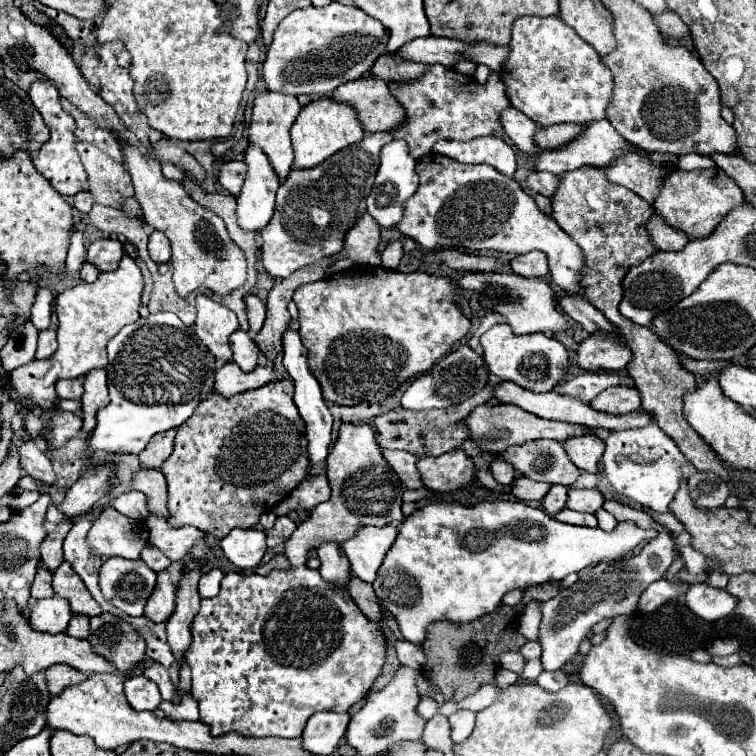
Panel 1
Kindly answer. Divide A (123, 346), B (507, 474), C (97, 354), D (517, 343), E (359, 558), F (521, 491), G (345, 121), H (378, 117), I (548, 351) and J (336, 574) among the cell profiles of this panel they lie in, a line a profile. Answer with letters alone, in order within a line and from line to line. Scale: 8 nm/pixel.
A
B
C
D I
E
F
G
H
J

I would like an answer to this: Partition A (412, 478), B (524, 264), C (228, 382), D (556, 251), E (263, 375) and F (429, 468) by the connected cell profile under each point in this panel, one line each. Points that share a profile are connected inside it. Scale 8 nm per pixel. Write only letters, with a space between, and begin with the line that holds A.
A
B
C E
D
F

